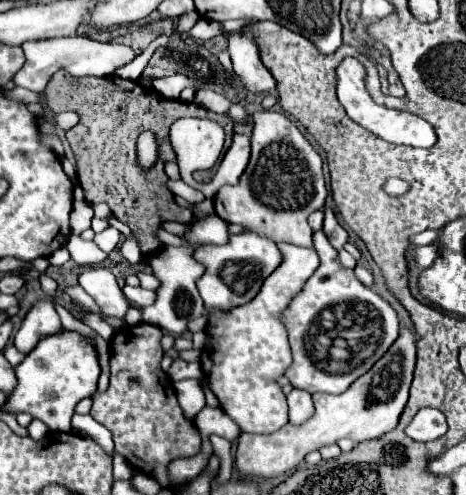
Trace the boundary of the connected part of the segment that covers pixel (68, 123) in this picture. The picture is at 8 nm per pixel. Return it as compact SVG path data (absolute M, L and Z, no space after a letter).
M61 112L61 114L63 116L55 114L55 124L61 126L63 130L69 130L69 128L73 128L79 122L79 114L77 114L77 118L71 118L71 114L75 114L75 112Z

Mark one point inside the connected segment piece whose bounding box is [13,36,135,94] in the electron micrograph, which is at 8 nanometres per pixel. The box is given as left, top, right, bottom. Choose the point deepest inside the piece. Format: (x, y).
(80, 56)

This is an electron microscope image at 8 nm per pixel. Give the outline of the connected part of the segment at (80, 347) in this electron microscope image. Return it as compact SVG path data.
M63 330L43 338L15 368L15 372L19 384L11 392L3 410L13 414L27 412L33 418L45 422L51 430L69 432L71 416L75 412L77 402L89 398L97 390L101 366L99 366L99 354L89 338L85 338L75 330Z

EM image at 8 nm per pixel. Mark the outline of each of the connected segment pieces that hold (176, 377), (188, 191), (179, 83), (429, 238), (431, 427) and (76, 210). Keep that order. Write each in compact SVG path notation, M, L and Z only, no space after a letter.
M175 360L173 366L169 368L169 376L173 382L185 380L185 378L197 378L199 376L199 362L185 362L185 360Z
M171 182L171 184L169 184L169 190L171 190L171 192L175 194L175 196L181 196L181 198L185 198L185 200L193 202L193 204L197 204L197 202L203 202L203 200L205 200L203 192L195 190L195 188L187 186L187 184L179 184L179 182Z
M173 74L173 76L165 76L165 78L157 78L153 82L153 86L157 88L157 92L165 98L173 98L177 100L179 98L179 92L183 88L193 88L191 80L187 76L181 76L181 74Z
M425 230L425 232L421 232L421 234L417 234L417 236L413 236L411 238L411 244L415 244L415 246L423 246L423 244L433 244L433 242L437 242L439 240L439 230Z
M426 408L418 412L410 424L405 428L406 434L419 442L429 442L441 438L447 432L445 415L435 409Z
M87 202L75 204L71 210L71 230L73 234L81 234L83 230L87 230L91 226L91 218L93 218L93 208Z

